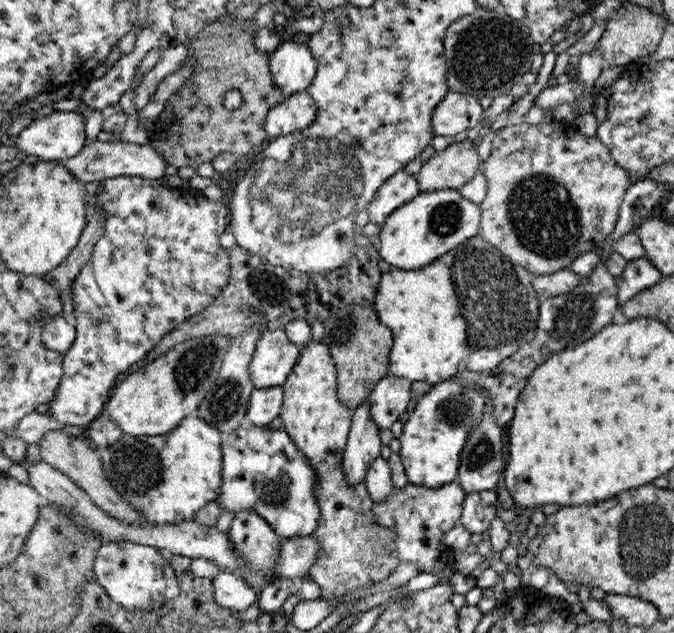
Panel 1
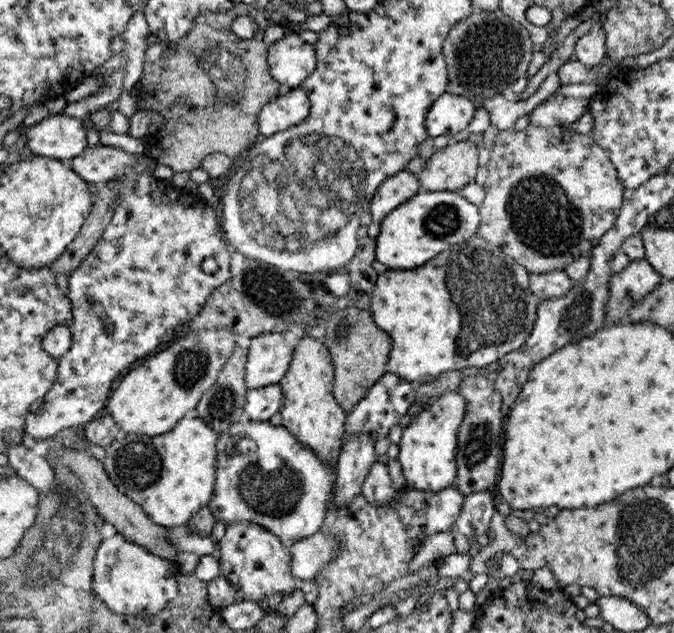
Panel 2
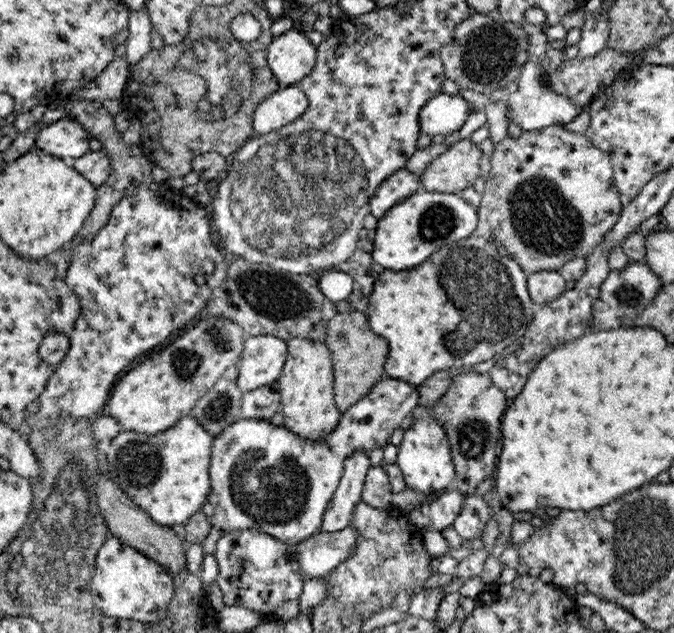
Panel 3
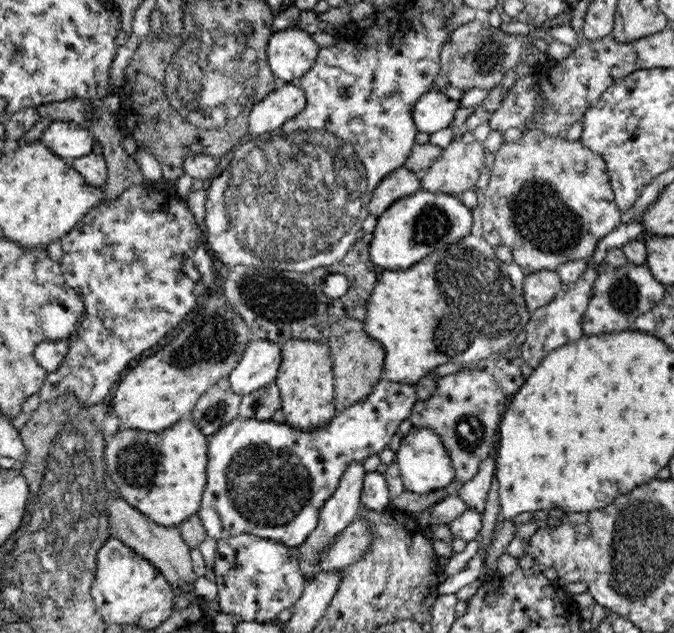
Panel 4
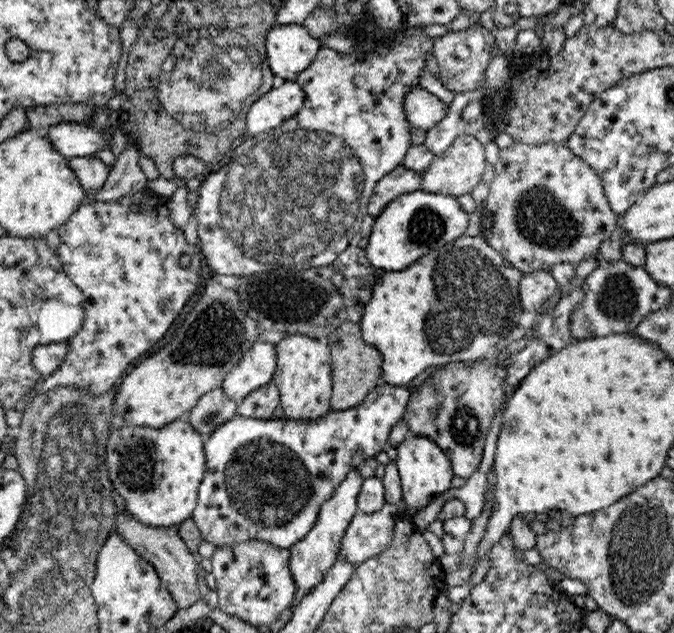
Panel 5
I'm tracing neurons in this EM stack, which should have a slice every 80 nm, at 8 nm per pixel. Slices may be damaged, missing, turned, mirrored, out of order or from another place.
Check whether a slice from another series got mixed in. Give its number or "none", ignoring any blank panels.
none

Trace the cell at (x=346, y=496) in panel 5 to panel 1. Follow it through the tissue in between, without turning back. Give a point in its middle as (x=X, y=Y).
(x=363, y=448)

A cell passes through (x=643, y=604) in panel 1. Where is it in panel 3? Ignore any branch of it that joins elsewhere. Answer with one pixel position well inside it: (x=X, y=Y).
(x=618, y=619)

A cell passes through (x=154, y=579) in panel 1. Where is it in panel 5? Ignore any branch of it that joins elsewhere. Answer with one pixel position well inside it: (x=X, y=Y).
(x=133, y=602)

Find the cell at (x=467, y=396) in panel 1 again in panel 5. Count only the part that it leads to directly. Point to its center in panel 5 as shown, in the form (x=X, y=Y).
(x=425, y=472)

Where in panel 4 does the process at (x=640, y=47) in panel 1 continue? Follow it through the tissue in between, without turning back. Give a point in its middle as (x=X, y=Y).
(x=638, y=16)

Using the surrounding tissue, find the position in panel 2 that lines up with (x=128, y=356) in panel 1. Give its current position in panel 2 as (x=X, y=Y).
(x=128, y=356)

